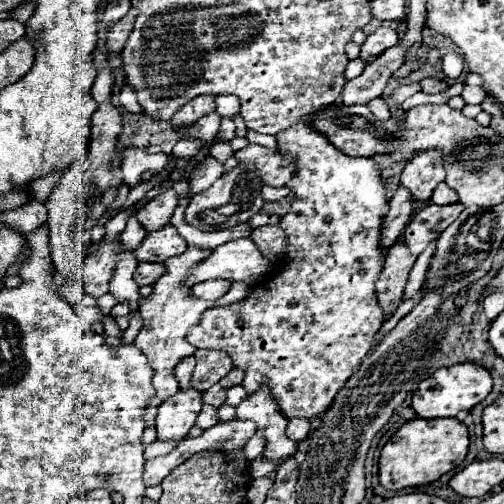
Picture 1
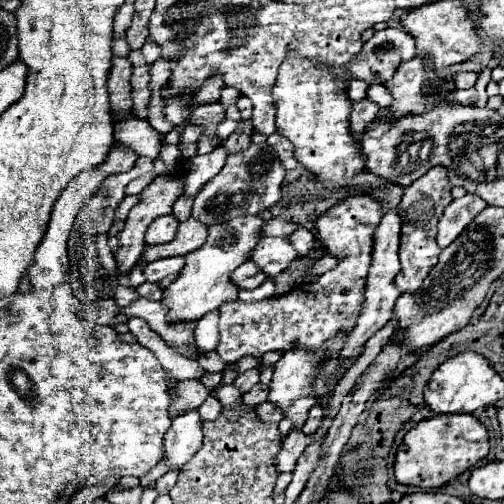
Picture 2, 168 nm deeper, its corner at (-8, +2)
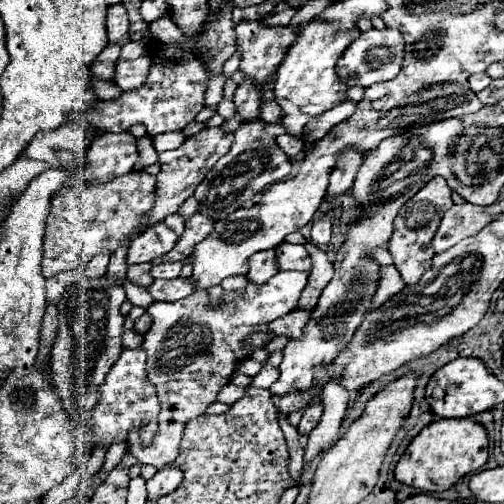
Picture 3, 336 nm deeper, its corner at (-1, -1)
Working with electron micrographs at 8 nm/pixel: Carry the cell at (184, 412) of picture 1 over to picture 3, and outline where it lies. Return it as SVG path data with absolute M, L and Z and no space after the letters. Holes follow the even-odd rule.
M165 465L157 469L157 473L147 481L147 497L155 503L161 495L167 495L175 487L179 487L183 479L183 471L177 465Z

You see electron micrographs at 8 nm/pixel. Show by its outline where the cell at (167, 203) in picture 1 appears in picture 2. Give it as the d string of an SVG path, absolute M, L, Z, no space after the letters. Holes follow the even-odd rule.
M172 214L170 216L160 216L148 228L148 232L146 232L146 244L154 246L154 244L172 242L176 238L176 228L178 228L178 220Z

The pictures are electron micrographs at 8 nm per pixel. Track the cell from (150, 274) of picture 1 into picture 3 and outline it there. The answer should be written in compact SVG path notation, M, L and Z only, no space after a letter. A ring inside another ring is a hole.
M175 261L175 263L159 263L159 265L153 265L153 269L149 271L149 275L151 275L153 279L159 279L159 277L163 277L163 279L173 279L173 277L179 277L183 265L185 265L185 263L181 263L181 261Z

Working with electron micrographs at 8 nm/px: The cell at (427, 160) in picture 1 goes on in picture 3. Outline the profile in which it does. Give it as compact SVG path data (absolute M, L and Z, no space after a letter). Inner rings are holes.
M433 177L421 191L417 191L399 211L397 219L395 219L395 229L393 235L389 239L389 253L395 261L395 267L401 273L401 279L405 281L405 285L415 285L421 275L431 267L431 259L435 255L433 247L431 247L431 239L441 223L441 217L445 215L445 211L453 205L451 201L451 189L447 185L447 181L443 177Z

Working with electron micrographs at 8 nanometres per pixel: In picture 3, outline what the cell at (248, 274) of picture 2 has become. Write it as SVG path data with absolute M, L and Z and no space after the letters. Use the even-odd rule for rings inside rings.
M273 249L269 251L259 251L257 255L249 257L249 271L247 271L247 281L261 285L267 283L275 273L277 273L277 265L275 265L275 255Z

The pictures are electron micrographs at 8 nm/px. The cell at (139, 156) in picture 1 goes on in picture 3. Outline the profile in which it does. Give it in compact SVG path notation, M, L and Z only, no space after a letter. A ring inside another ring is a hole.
M91 79L91 87L101 101L117 101L123 93L115 83L101 83L101 79Z

